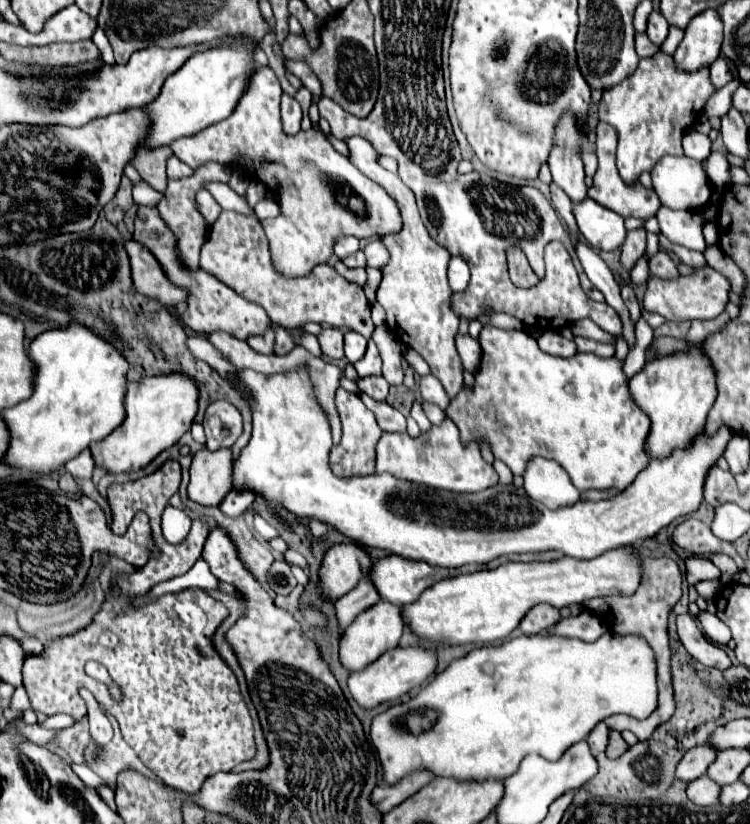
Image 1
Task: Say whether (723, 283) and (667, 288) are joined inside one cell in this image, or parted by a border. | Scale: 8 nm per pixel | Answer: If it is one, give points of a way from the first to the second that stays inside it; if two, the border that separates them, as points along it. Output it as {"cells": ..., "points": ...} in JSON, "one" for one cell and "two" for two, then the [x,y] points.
{"cells":"one","points":[[695,288]]}

